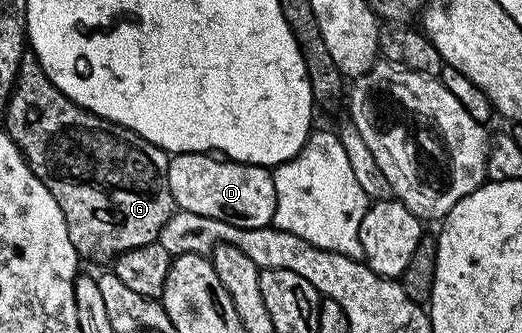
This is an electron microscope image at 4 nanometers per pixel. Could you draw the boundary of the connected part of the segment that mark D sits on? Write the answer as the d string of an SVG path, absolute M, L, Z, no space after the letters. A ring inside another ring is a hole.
M186 151L168 160L168 184L177 208L214 217L242 229L267 227L274 217L276 190L272 171L256 163L237 163L212 153Z

